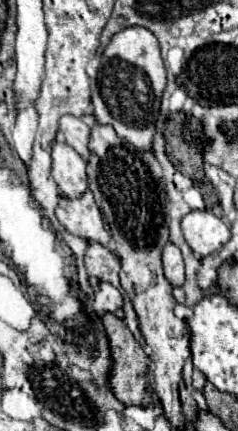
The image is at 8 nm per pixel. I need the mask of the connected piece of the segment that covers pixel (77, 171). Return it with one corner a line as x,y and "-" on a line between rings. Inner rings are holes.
54,144
52,176
66,198
80,198
88,190
86,160
68,144

